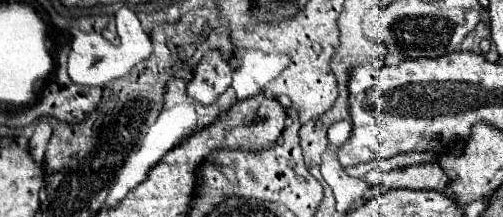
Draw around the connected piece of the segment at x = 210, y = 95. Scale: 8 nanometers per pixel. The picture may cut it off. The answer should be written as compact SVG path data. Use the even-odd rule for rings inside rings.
M210 50L194 68L194 76L188 82L188 94L202 102L212 104L232 82L232 66L220 50Z

